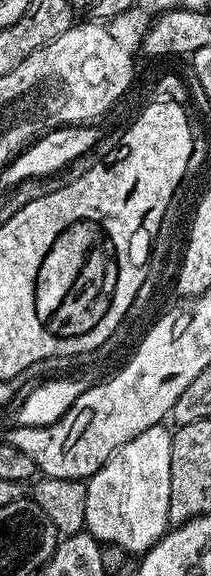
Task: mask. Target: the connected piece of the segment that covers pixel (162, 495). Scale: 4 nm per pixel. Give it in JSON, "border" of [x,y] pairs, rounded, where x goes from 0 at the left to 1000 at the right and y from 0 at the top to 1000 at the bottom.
{"border":[[[744,736],[569,774],[502,797],[493,811],[403,835],[417,873],[398,885],[403,922],[488,946],[545,944],[597,958],[687,962],[810,915],[796,878],[815,851],[815,750]]]}

